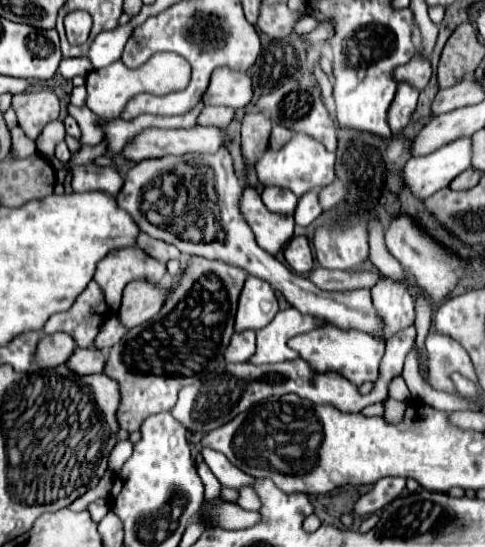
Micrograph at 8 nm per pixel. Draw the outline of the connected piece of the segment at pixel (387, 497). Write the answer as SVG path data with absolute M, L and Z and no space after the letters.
M382 478L382 480L378 480L374 484L374 488L368 494L364 494L356 502L354 512L358 516L374 514L374 512L382 510L386 504L390 504L394 498L398 498L404 488L406 488L406 480L404 478Z

